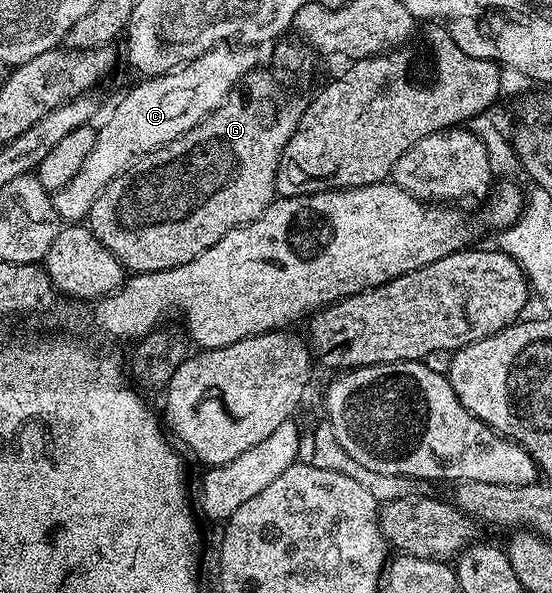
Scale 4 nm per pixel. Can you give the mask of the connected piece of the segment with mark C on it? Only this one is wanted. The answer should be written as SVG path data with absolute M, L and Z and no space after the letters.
M223 43L209 49L204 55L192 59L173 73L161 73L158 77L141 80L140 85L128 90L119 99L118 106L107 115L106 122L102 126L97 126L92 151L84 159L83 166L64 188L53 194L54 206L59 218L66 223L85 222L90 216L92 203L100 195L100 191L104 191L104 187L112 183L112 179L119 177L124 170L129 169L134 162L148 155L152 150L172 143L172 139L176 139L184 131L192 131L196 123L200 123L209 113L216 111L216 107L220 107L224 99L228 99L228 95L238 88L242 80L253 69L259 68L258 53L259 50L254 47L235 47L233 44Z

